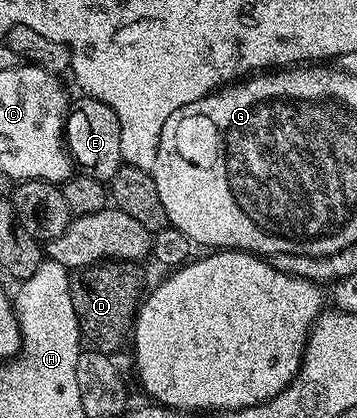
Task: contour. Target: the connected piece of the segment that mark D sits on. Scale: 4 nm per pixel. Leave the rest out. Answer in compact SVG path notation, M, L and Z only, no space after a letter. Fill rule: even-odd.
M105 260L80 268L70 276L69 288L71 289L72 305L75 306L75 313L79 321L79 329L88 342L89 339L93 342L90 343L92 350L112 356L113 351L119 350L124 343L126 346L137 308L140 306L146 290L145 273L141 266L143 265L136 260Z

